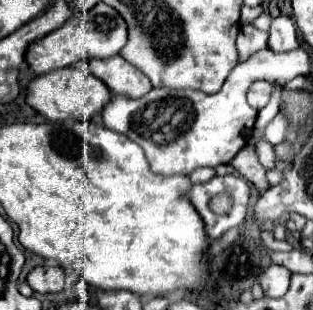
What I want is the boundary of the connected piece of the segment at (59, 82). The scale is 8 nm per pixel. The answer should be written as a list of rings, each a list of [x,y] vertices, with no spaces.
[[[67,67],[67,69],[57,69],[51,73],[37,75],[35,79],[29,81],[27,85],[27,95],[25,103],[33,107],[37,113],[47,117],[49,121],[65,121],[69,117],[89,121],[95,113],[103,109],[103,105],[111,99],[111,91],[103,81],[99,81],[95,75],[89,71],[81,71],[77,67]]]

